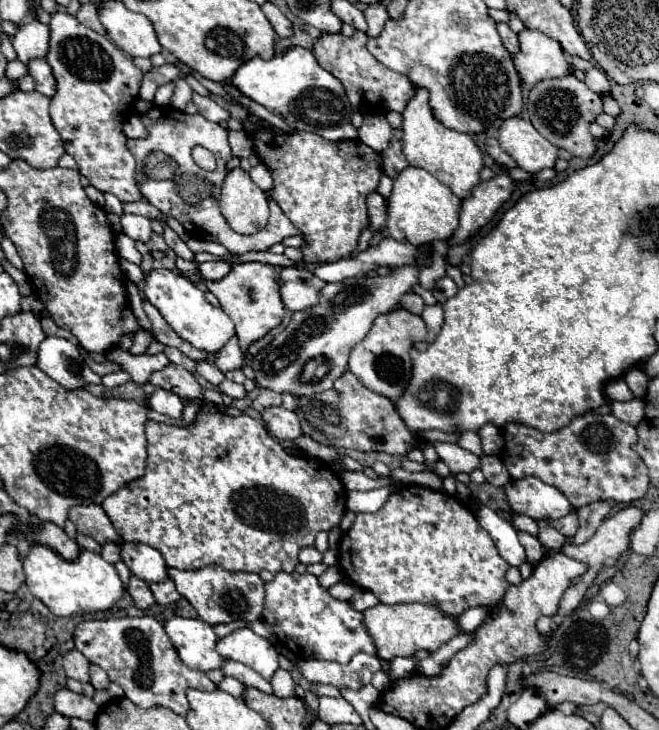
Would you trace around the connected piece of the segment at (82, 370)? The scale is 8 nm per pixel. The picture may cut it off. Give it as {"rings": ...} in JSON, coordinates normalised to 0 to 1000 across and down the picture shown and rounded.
{"rings":[[[70,463],[61,471],[55,501],[100,534],[152,526],[152,515],[134,504],[115,471],[97,463]]]}

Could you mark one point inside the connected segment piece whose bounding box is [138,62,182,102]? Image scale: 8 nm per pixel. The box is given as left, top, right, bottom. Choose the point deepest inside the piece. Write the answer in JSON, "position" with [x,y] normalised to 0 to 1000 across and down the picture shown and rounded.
{"position":[237,105]}

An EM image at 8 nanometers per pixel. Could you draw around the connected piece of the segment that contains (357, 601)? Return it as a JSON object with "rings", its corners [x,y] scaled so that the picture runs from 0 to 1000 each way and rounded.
{"rings":[[[549,808],[549,811],[540,811],[528,825],[534,825],[534,833],[537,833],[537,836],[552,838],[552,836],[558,836],[558,833],[571,830],[571,827],[574,827],[574,819],[571,819],[564,811]]]}

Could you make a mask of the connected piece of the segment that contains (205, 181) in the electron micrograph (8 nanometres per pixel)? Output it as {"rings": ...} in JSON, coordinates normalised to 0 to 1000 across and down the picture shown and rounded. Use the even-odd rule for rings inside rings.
{"rings":[[[231,145],[212,162],[219,162],[225,186],[209,189],[209,192],[194,192],[194,205],[206,216],[212,263],[228,279],[234,279],[243,290],[255,293],[258,299],[273,301],[279,296],[279,304],[273,307],[282,312],[282,318],[291,326],[322,329],[343,337],[352,348],[370,348],[379,342],[407,342],[413,334],[422,334],[437,323],[455,323],[455,318],[431,296],[431,290],[416,274],[410,274],[407,307],[388,321],[367,323],[346,310],[346,304],[340,301],[331,285],[334,255],[343,241],[343,219],[352,214],[343,175],[337,175],[328,167],[316,167],[303,156],[285,159],[282,153],[273,153],[261,145]],[[294,200],[310,200],[319,208],[325,208],[328,222],[331,222],[325,236],[313,236],[297,227],[297,222],[288,214]]]}

